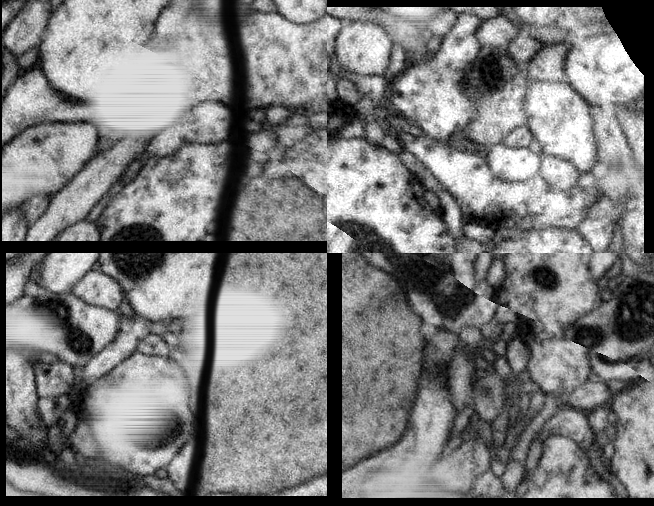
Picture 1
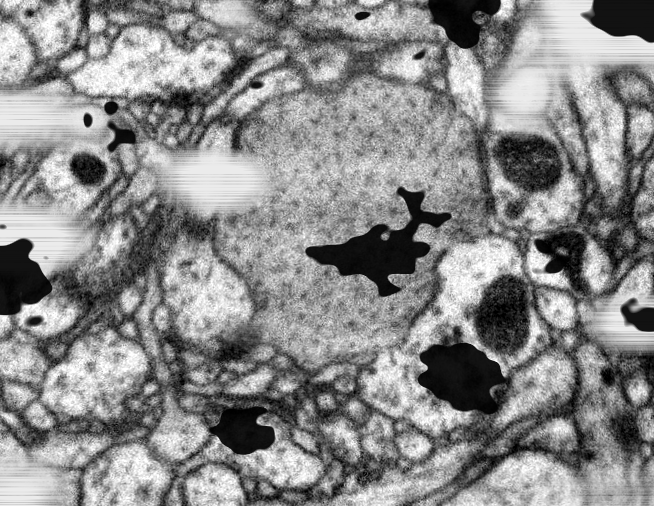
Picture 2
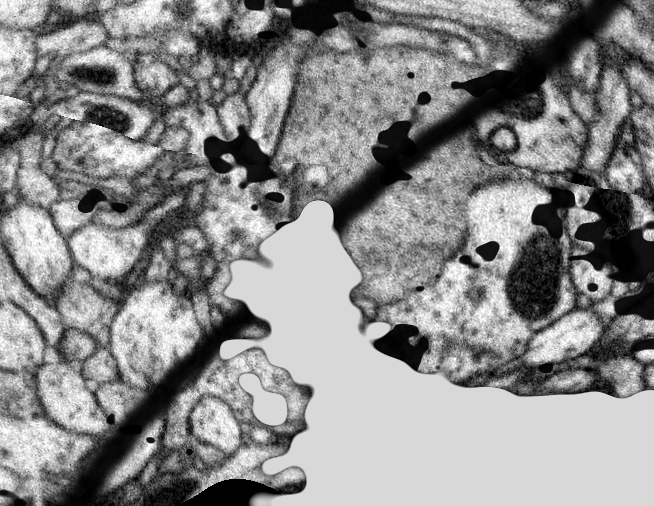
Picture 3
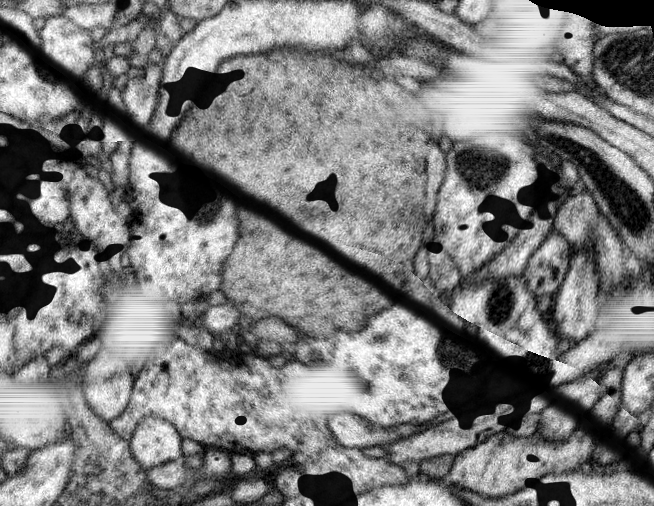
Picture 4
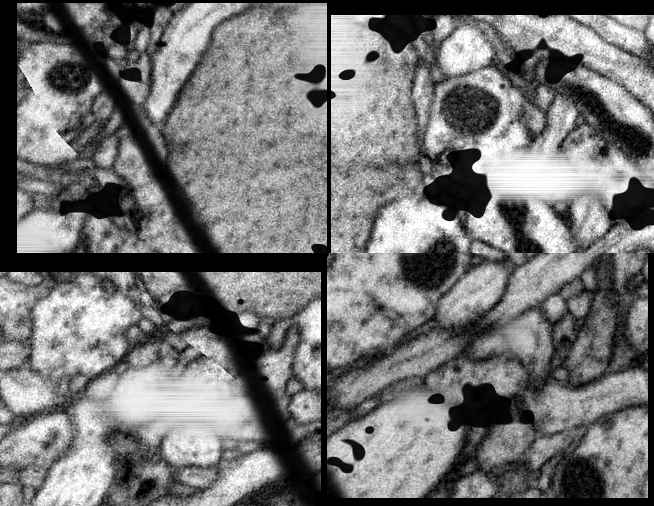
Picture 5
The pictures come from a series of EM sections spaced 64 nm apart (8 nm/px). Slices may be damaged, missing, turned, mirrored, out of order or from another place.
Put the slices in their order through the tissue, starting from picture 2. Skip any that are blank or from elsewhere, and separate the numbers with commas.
2, 3, 5, 4, 1

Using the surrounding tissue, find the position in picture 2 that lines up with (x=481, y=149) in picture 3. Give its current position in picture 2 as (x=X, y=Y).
(x=491, y=219)

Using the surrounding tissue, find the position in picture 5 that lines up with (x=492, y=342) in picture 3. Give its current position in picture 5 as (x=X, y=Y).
(x=386, y=314)

